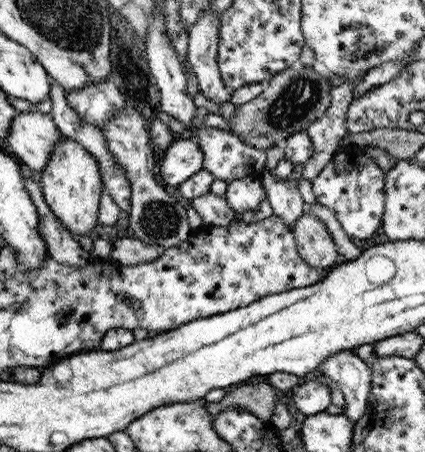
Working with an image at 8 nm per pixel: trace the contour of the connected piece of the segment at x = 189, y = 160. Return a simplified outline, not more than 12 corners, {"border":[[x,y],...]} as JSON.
{"border":[[175,139],[159,159],[157,179],[179,185],[202,168],[191,139]]}

